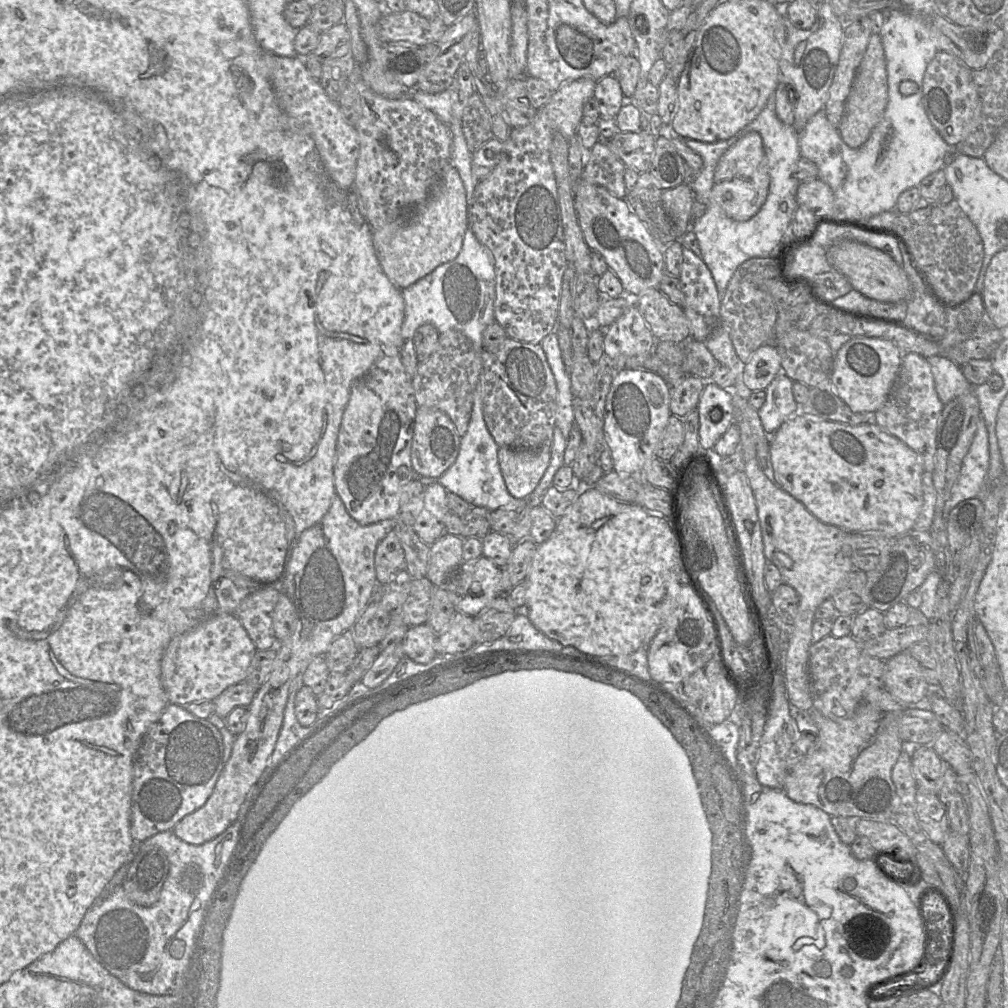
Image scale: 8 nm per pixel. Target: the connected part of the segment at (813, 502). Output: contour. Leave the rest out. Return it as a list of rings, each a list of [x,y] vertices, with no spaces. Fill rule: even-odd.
[[[798,412],[787,419],[779,429],[770,436],[770,460],[775,482],[788,494],[801,502],[806,509],[821,522],[860,535],[876,535],[894,538],[912,530],[923,506],[922,474],[923,465],[912,449],[898,438],[881,429],[876,423],[864,423],[851,426],[840,422],[810,418]]]

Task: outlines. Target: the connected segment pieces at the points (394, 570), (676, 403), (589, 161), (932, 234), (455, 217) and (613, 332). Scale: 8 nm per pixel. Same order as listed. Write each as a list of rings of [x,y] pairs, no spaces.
[[[392,524],[389,525],[386,536],[377,545],[374,566],[379,585],[394,580],[397,574],[406,568],[404,550]]]
[[[687,375],[678,386],[670,387],[671,414],[685,417],[689,412],[697,409],[705,382],[696,376]]]
[[[600,140],[587,153],[581,179],[604,187],[616,198],[626,199],[625,170],[626,166],[610,149],[607,141]]]
[[[955,199],[933,208],[927,219],[915,223],[901,239],[915,268],[942,303],[948,306],[958,305],[975,292],[984,259],[983,243],[976,227]]]
[[[447,163],[427,197],[398,222],[373,231],[375,253],[389,280],[405,289],[441,264],[454,260],[462,249],[468,229],[466,191],[457,169]]]
[[[637,306],[627,308],[615,322],[599,330],[603,333],[603,350],[608,359],[649,355],[657,342]]]

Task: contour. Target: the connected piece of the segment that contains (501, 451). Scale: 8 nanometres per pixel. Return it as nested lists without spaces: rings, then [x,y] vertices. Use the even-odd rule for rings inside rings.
[[[498,448],[498,462],[508,492],[515,499],[527,498],[542,479],[551,459],[551,448],[540,450]]]

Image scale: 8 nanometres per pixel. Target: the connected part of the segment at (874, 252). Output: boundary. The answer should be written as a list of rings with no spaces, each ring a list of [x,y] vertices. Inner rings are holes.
[[[842,240],[829,248],[827,260],[831,266],[843,274],[853,290],[884,303],[906,302],[912,293],[911,282],[904,271],[888,254],[853,240]]]

